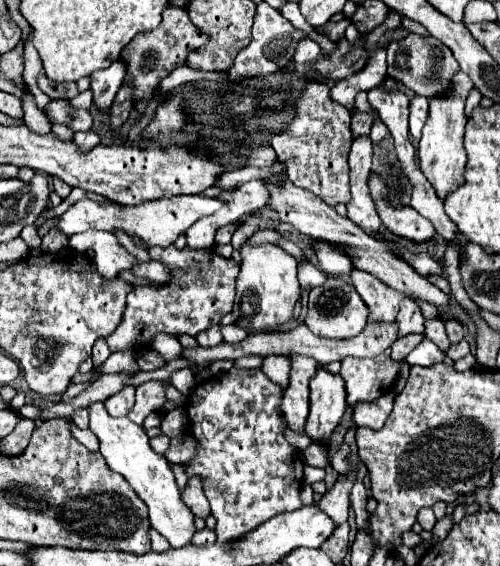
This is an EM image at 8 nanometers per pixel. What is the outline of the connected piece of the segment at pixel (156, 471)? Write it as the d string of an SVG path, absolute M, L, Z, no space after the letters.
M104 402L90 404L90 408L86 408L86 410L90 414L90 430L100 440L100 454L106 458L106 464L114 472L122 474L128 480L128 484L134 488L134 492L144 500L144 504L150 510L152 528L156 528L170 542L172 548L182 548L182 546L190 544L190 540L196 532L194 514L180 498L180 490L176 486L174 472L172 472L172 466L166 460L166 456L156 454L150 448L150 438L148 438L146 430L142 426L134 424L130 418L110 416L106 412Z

